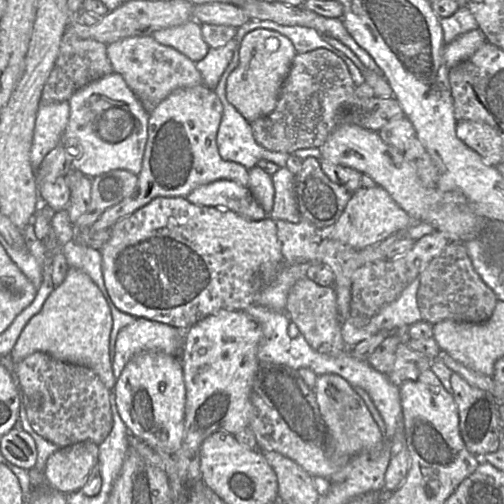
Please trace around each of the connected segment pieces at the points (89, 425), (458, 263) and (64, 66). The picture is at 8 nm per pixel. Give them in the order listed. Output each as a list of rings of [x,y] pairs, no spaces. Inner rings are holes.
[[[34,352],[14,363],[14,366],[25,394],[29,423],[39,435],[57,444],[59,449],[83,441],[91,441],[99,445],[107,438],[113,427],[111,391],[92,369],[58,360],[45,352]]]
[[[450,242],[420,275],[417,302],[423,320],[434,325],[444,320],[481,323],[488,320],[498,301],[475,271],[464,243]]]
[[[66,29],[57,59],[44,84],[40,105],[68,101],[80,88],[112,72],[114,71],[107,56],[107,44],[93,39],[82,39]]]

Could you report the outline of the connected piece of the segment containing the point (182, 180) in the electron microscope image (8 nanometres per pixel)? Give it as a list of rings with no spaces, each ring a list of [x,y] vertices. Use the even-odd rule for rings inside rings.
[[[197,85],[193,87],[180,88],[172,92],[168,97],[166,97],[151,113],[149,113],[148,121],[148,138],[145,145],[145,151],[143,155],[142,168],[139,174],[137,174],[138,181],[134,192],[120,203],[108,208],[99,219],[94,222],[89,228],[92,231],[101,231],[105,229],[111,229],[111,227],[124,217],[127,217],[150,203],[153,199],[157,197],[186,197],[192,190],[196,187],[204,184],[214,182],[216,180],[232,180],[242,186],[249,186],[249,171],[239,163],[224,160],[218,152],[216,137],[218,133],[218,128],[223,115],[223,106],[219,98],[216,96],[214,91],[208,89],[204,85]]]

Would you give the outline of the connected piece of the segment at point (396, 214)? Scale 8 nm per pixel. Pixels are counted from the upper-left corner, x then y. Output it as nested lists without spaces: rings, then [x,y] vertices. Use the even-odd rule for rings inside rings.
[[[379,185],[361,187],[353,192],[338,221],[333,226],[321,228],[320,237],[338,240],[355,248],[364,248],[379,243],[397,232],[405,231],[413,222],[387,190]]]

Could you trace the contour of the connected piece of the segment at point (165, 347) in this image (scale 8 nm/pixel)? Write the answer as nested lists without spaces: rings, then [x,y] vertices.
[[[138,317],[136,321],[122,328],[117,336],[115,356],[112,362],[116,380],[120,377],[128,361],[137,353],[143,351],[157,351],[175,355],[183,350],[186,328],[177,328],[158,321]]]

